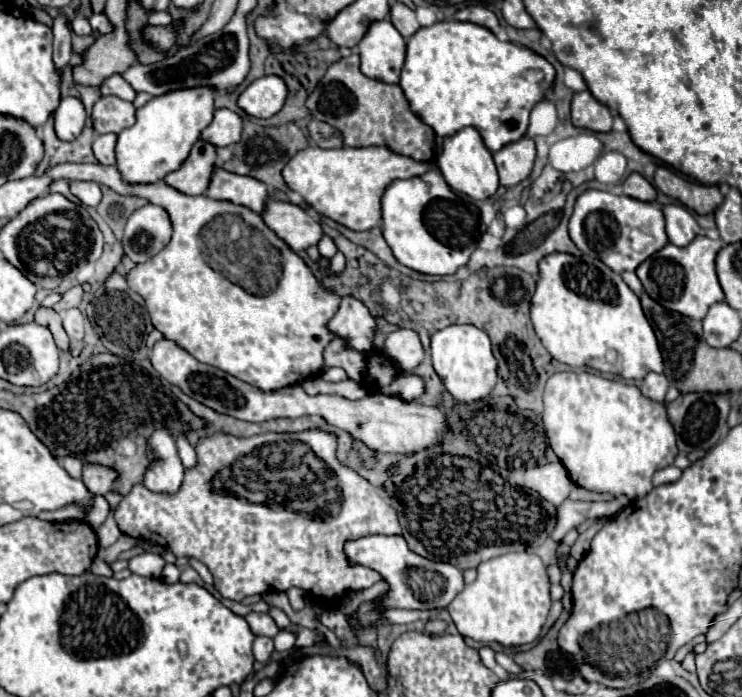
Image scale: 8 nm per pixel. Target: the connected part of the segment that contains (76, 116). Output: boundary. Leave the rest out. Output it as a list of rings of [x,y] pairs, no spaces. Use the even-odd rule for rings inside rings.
[[[76,98],[62,100],[54,114],[56,136],[64,142],[74,140],[76,136],[80,136],[80,132],[84,128],[84,120],[86,120],[86,112],[84,112],[84,106],[80,100],[76,100]]]

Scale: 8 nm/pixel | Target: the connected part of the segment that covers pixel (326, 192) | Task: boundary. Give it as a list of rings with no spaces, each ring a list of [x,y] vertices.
[[[308,146],[286,164],[282,176],[290,190],[298,192],[316,212],[344,224],[350,230],[368,230],[380,224],[380,200],[394,180],[420,176],[432,168],[436,168],[436,160],[412,160],[410,156],[400,156],[384,146],[342,146],[332,150]]]

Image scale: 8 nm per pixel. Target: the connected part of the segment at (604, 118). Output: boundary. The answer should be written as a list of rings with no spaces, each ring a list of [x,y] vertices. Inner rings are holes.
[[[586,90],[574,94],[572,98],[572,124],[578,128],[588,128],[592,132],[610,132],[612,114]]]

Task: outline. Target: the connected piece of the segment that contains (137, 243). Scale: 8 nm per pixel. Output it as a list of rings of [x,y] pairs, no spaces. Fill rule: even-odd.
[[[156,204],[138,208],[126,222],[122,246],[132,262],[146,262],[158,254],[172,238],[172,224],[168,212]]]

